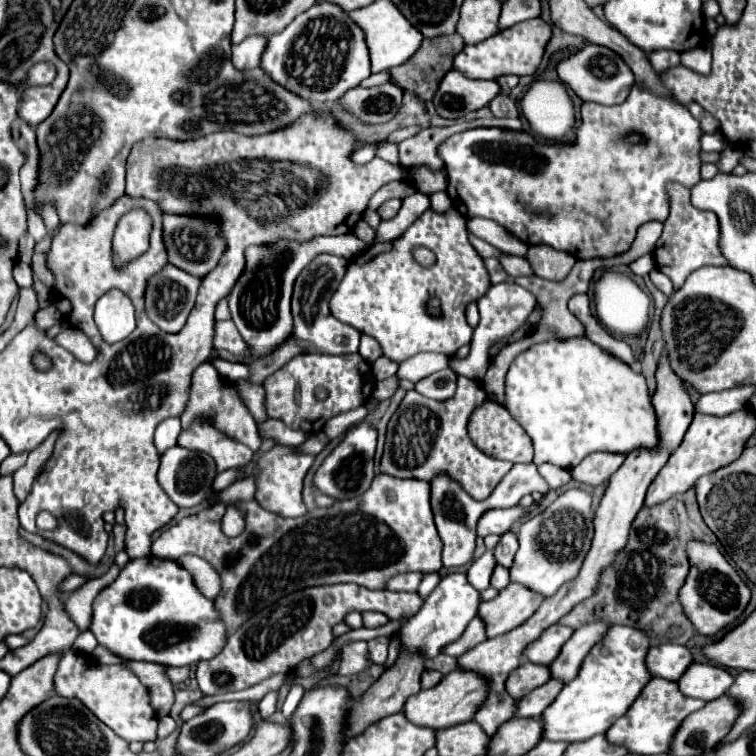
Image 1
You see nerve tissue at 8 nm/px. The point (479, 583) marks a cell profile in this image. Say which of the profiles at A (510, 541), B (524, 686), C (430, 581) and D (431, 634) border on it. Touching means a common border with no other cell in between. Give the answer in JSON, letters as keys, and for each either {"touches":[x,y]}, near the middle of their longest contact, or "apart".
{"A":{"touches":[494,557]},"B":"apart","C":"apart","D":{"touches":[470,583]}}

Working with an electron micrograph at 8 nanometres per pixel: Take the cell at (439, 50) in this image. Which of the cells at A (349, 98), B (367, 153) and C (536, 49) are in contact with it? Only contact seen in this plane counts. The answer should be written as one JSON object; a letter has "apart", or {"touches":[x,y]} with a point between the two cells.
{"A":{"touches":[397,86]},"B":"apart","C":{"touches":[455,55]}}

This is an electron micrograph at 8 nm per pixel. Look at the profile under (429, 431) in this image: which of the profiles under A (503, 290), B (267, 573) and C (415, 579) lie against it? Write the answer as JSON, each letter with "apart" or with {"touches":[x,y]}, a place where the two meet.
{"A":{"touches":[470,378]},"B":{"touches":[405,477]},"C":"apart"}

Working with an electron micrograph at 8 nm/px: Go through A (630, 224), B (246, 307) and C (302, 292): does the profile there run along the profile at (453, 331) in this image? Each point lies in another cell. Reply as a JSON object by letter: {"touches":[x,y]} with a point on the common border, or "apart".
{"A":{"touches":[460,212]},"B":{"touches":[360,252]},"C":{"touches":[331,299]}}

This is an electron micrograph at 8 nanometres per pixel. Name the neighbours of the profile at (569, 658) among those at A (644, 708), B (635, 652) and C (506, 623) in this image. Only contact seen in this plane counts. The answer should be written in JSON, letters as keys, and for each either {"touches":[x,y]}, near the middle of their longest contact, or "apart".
{"A":"apart","B":{"touches":[586,655]},"C":"apart"}

